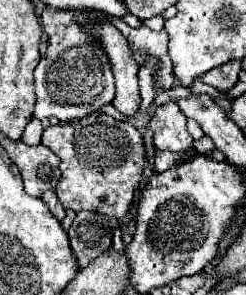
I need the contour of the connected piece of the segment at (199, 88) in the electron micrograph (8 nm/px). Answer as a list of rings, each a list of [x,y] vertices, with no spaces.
[[[197,78],[197,80],[193,82],[193,84],[190,87],[190,90],[194,94],[208,94],[212,98],[216,98],[218,96],[220,97],[225,94],[225,92],[221,91],[219,91],[218,93],[218,90],[216,88],[213,88],[212,86],[205,84],[201,80],[201,78]]]

